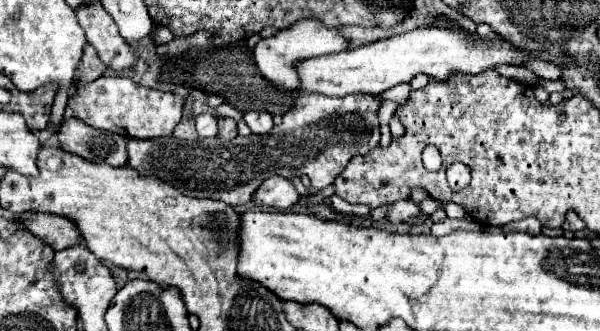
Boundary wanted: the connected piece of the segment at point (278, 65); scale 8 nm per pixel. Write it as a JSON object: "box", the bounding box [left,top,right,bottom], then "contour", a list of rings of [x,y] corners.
{"box":[254,18,348,92],"contour":[[[310,18],[310,20],[298,20],[292,26],[278,30],[270,38],[262,38],[258,46],[254,48],[254,60],[256,60],[256,66],[260,68],[260,74],[266,80],[270,80],[274,86],[294,92],[300,88],[300,78],[296,72],[298,62],[324,56],[324,54],[332,54],[332,52],[344,52],[346,48],[348,48],[348,40],[342,36],[340,28],[332,28],[332,26],[322,24],[316,18]]]}

